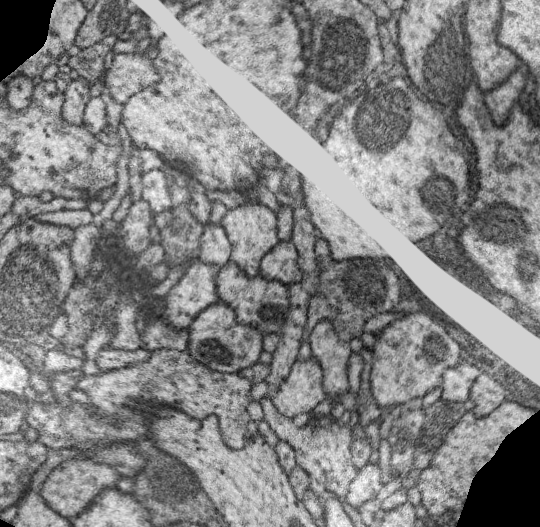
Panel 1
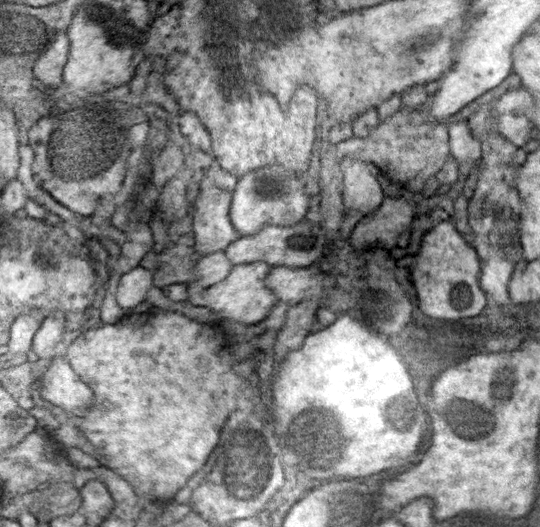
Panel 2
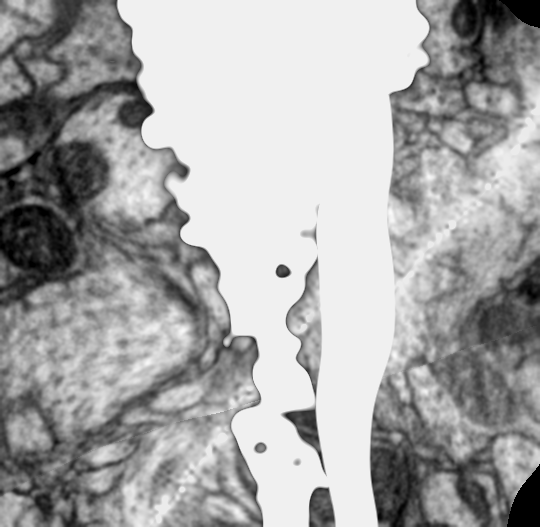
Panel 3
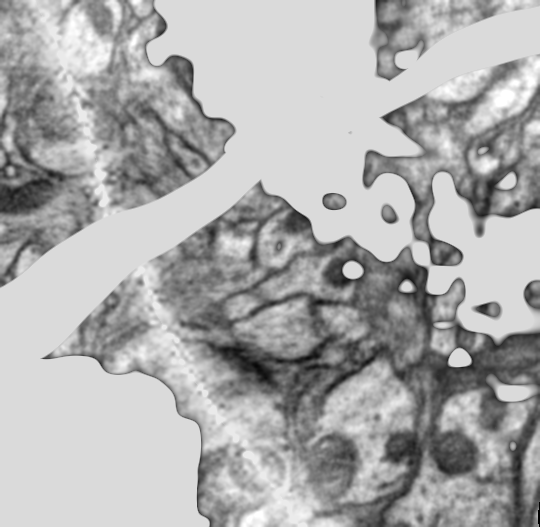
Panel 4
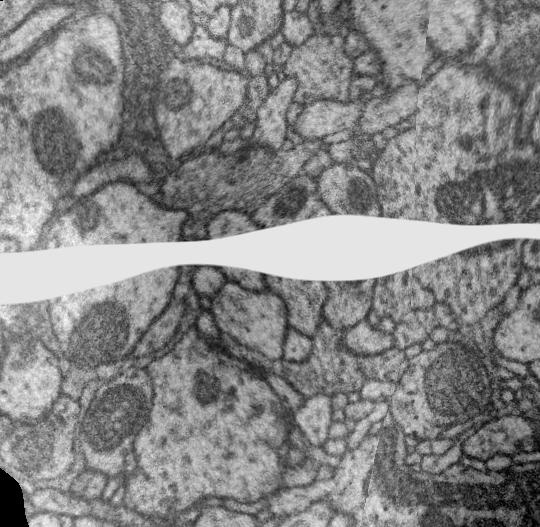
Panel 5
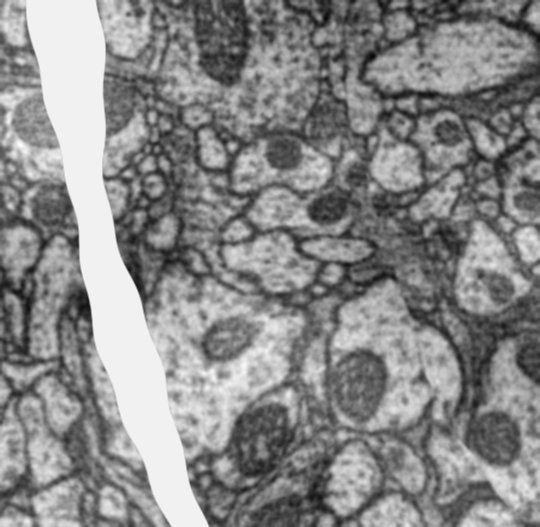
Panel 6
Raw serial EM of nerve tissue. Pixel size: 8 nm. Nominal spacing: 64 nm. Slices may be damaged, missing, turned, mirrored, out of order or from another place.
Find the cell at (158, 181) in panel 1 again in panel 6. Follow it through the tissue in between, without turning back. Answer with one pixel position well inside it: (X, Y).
(161, 237)

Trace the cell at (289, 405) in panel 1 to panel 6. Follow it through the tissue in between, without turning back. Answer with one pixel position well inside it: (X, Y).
(396, 169)

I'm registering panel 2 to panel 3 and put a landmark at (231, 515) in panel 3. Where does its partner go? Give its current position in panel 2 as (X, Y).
(12, 188)

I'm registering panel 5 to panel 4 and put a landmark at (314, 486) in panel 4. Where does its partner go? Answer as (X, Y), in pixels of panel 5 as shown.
(88, 369)

